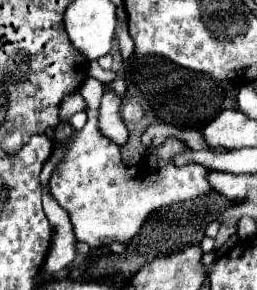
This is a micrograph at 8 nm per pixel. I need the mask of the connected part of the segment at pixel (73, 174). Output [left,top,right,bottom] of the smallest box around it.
[49,78,211,248]

